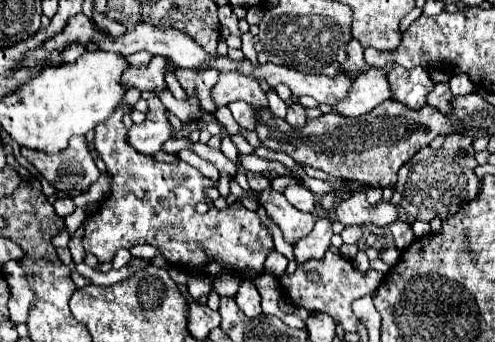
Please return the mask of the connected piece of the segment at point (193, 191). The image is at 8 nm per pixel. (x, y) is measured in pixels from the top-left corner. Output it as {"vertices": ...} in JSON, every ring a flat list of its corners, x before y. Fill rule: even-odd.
{"vertices":[[119,106,119,110,111,114,111,118,95,126,95,148,99,150,103,162,107,164,107,172,111,174,111,194,101,202,99,210,91,214,85,224,85,236,83,236,85,250,95,254,99,262,111,262,119,248,149,244,157,248,169,264,189,274,205,272,203,276,219,276,223,270,239,272,239,274,241,270,251,270,253,274,263,274,265,258,273,248,273,236,271,236,271,230,263,226,259,214,253,210,247,210,239,202,223,210,209,208,205,214,197,214,195,206,197,202,205,200,203,190,207,186,213,186,213,180,205,178,199,170,189,166,187,162,179,160,175,164,165,164,165,162,157,162,153,156,143,156,141,152,135,152,135,148,127,144,127,128,121,122,121,116,129,112,133,112,133,106,127,106,127,110]]}

